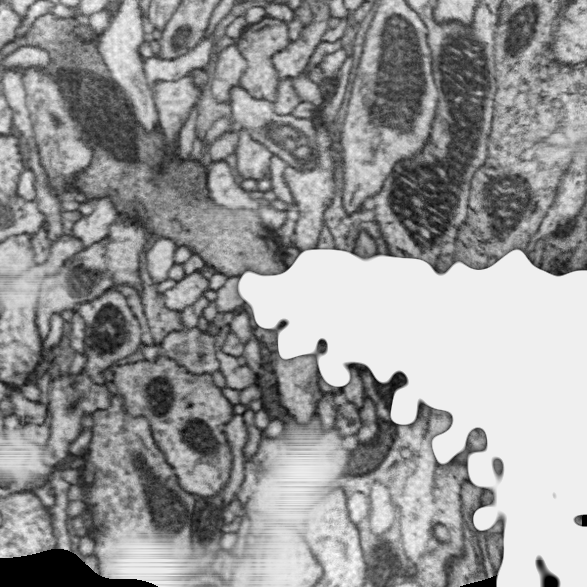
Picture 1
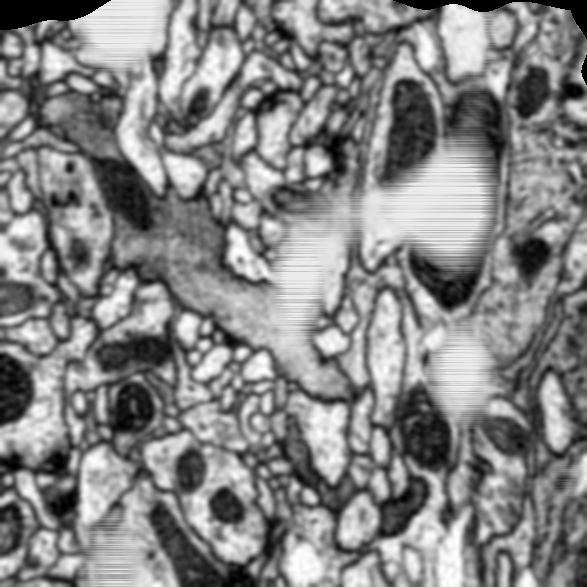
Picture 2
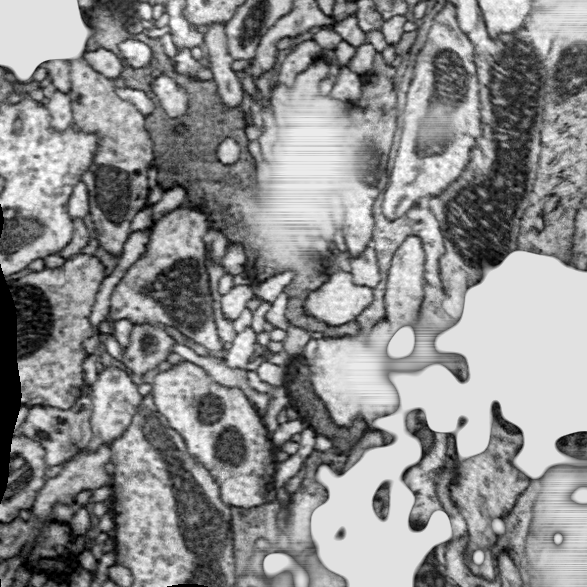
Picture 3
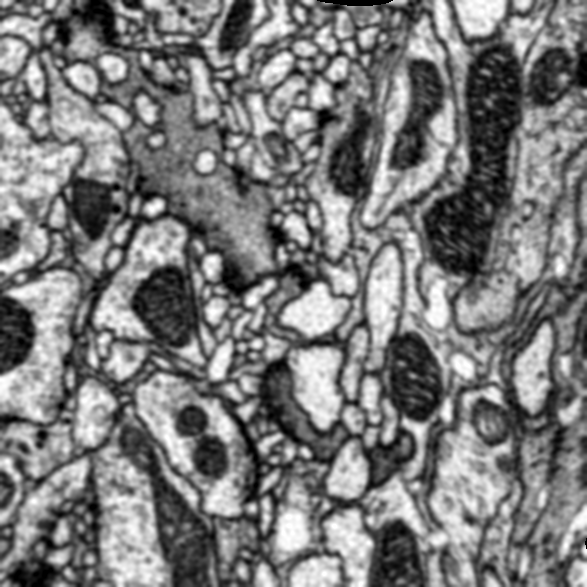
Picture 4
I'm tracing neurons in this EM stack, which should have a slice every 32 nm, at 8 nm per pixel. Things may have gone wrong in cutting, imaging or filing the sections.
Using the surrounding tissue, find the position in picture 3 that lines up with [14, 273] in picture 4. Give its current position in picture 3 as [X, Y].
[35, 259]

